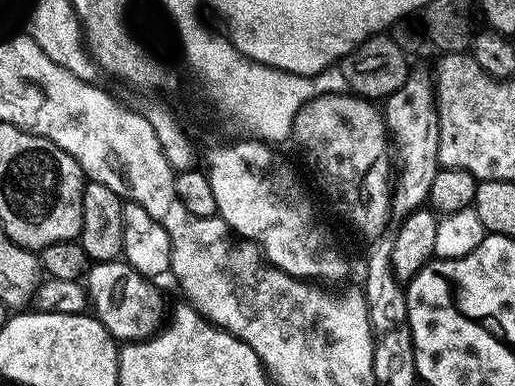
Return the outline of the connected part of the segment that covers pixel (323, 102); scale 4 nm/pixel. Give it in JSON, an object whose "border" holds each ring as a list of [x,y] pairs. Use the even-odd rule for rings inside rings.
{"border":[[[351,92],[322,95],[310,103],[306,103],[296,112],[292,124],[291,140],[296,141],[306,164],[312,168],[316,181],[328,201],[345,217],[364,237],[380,239],[385,236],[384,228],[388,225],[388,217],[393,216],[394,200],[394,157],[390,152],[388,126],[384,123],[383,112],[376,109],[367,97],[358,97]]]}

